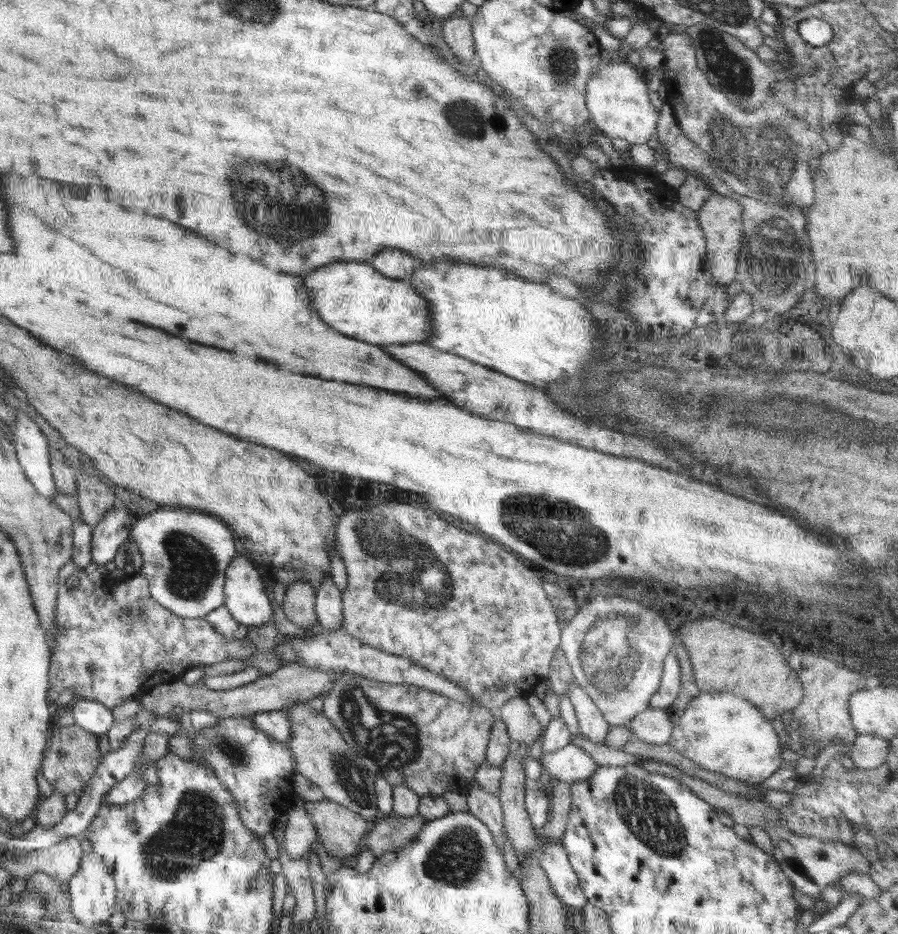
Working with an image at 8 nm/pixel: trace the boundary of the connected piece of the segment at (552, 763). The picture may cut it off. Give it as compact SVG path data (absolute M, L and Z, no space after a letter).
M568 743L551 753L542 753L541 766L553 779L575 783L588 778L599 767L587 752L574 743Z

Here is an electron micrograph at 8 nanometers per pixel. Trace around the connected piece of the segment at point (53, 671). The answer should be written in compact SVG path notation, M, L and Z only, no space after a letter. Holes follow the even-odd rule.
M68 561L60 574L58 609L56 609L55 647L50 662L50 690L72 690L76 699L101 702L112 710L124 704L128 698L141 697L155 686L180 680L186 670L199 664L218 664L226 660L248 660L258 651L247 636L243 641L227 639L216 632L206 619L182 618L158 604L149 593L149 583L144 576L126 576L122 582L114 582L110 576L103 582L94 583L85 570L76 568ZM70 577L78 578L78 587L67 587L64 582Z

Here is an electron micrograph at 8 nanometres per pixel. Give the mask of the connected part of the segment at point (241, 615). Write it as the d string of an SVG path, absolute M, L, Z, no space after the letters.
M237 554L230 561L223 591L223 605L247 628L262 626L272 620L272 605L266 595L261 576L244 555Z

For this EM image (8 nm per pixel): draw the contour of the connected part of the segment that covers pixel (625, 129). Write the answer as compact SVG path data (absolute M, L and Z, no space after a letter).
M628 59L624 62L611 61L608 64L602 62L593 75L586 84L585 105L597 126L598 132L600 131L610 138L623 138L631 144L644 144L652 136L654 137L660 114L650 103L649 89L646 82L642 80L641 73L634 67L634 59Z

